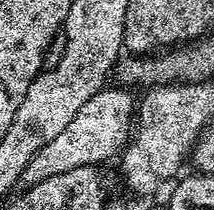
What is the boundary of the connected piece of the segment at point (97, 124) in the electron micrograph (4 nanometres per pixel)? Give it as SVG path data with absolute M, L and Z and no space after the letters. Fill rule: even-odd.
M104 87L93 97L86 99L86 103L78 107L78 111L72 114L72 118L65 123L62 131L58 131L58 135L48 140L30 159L30 163L26 163L26 167L20 173L21 186L37 185L42 179L50 179L50 175L62 175L78 167L100 167L103 161L117 154L122 141L120 132L123 129L125 132L124 120L129 120L130 109L128 113L128 97L122 90L109 89Z

